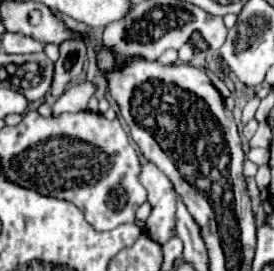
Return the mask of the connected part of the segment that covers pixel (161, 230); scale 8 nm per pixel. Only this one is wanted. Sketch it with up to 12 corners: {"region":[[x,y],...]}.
{"region":[[151,162],[139,178],[151,216],[143,230],[163,246],[175,236],[177,194]]}

